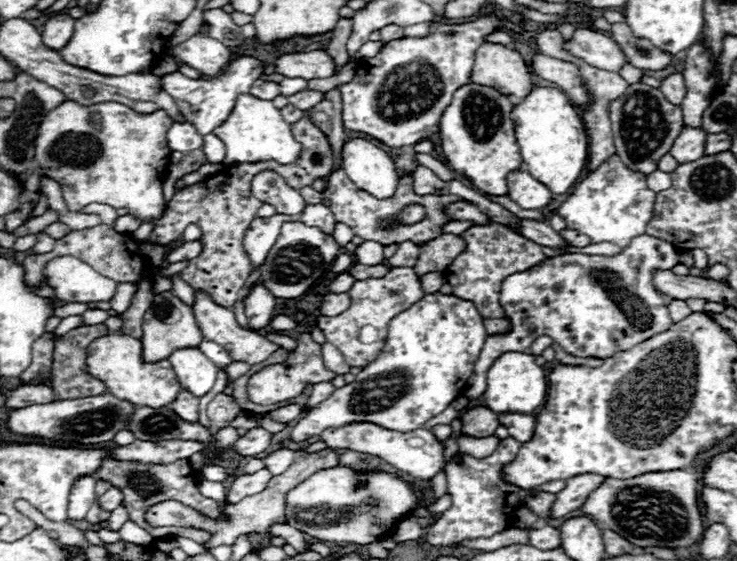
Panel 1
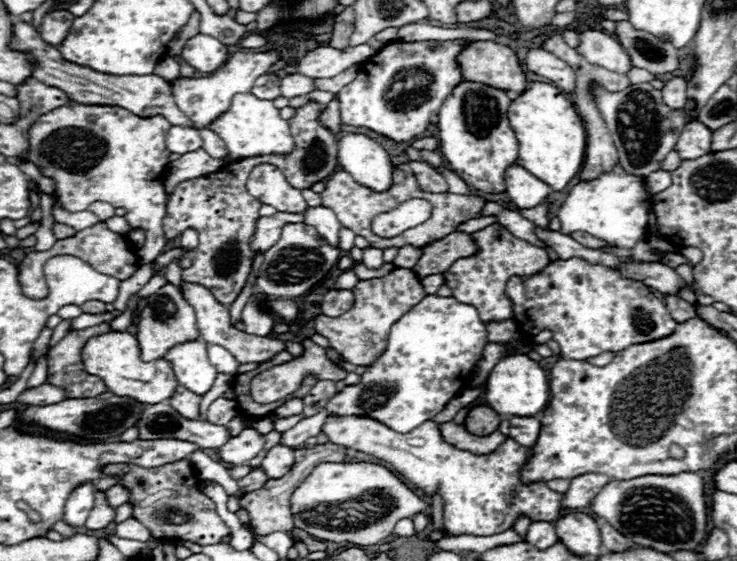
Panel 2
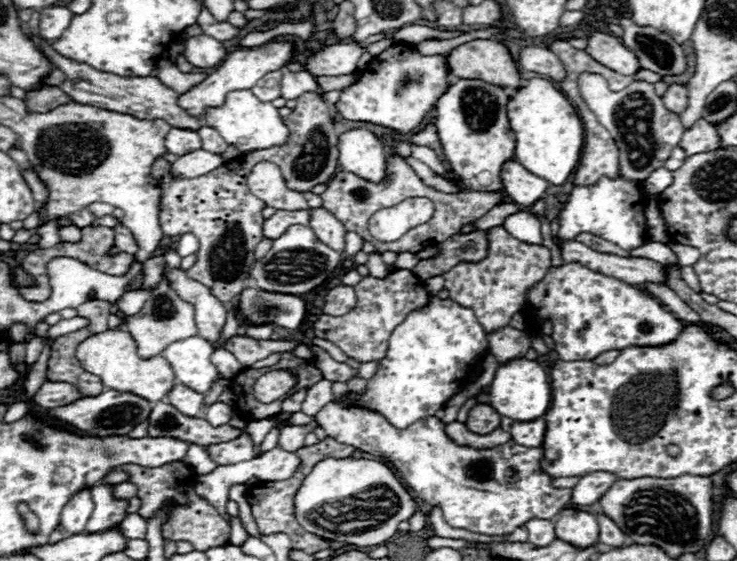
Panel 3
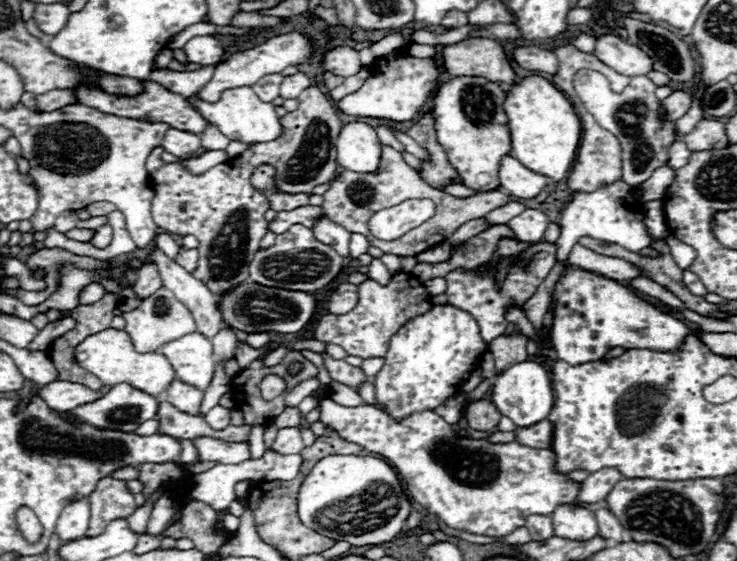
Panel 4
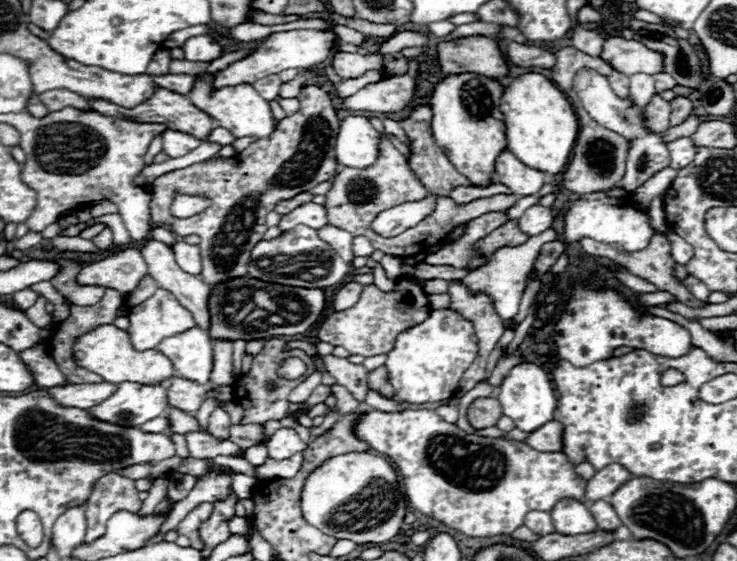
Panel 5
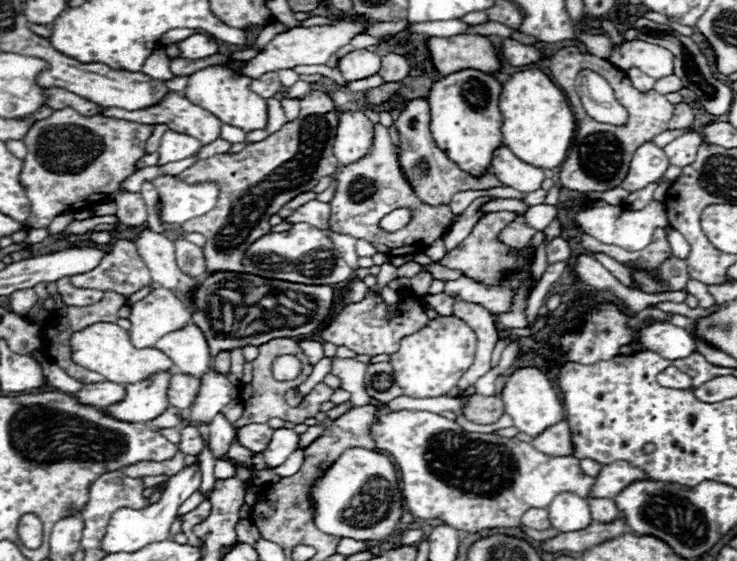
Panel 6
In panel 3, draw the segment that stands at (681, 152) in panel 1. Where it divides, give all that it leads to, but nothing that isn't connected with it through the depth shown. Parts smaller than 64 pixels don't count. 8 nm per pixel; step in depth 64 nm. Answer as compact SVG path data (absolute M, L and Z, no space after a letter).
M700 118L690 130L684 132L680 146L688 156L700 154L700 152L712 152L720 148L720 136L718 136L718 126Z

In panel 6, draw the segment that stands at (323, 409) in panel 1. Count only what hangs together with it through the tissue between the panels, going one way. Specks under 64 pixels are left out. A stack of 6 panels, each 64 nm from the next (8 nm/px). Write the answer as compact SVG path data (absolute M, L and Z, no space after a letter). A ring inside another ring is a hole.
M440 316L430 320L428 328L406 336L400 342L398 352L392 354L392 368L396 372L396 384L410 398L434 398L442 396L458 384L462 374L472 366L476 352L476 336L472 328L456 316ZM278 428L274 432L272 444L262 452L266 468L276 468L276 466L284 464L284 460L296 450L296 444L298 444L298 434L294 430Z

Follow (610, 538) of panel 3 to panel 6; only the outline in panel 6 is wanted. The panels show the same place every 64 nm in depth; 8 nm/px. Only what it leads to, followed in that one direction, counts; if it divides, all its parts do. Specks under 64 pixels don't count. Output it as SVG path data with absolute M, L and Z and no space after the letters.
M590 496L586 500L588 500L592 520L596 520L596 522L608 522L608 520L614 520L618 516L618 508L616 508L614 500L590 498Z

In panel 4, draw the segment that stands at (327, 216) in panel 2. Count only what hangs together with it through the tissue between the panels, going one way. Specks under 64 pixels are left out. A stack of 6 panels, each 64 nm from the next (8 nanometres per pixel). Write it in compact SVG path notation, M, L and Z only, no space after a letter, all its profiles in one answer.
M322 216L322 218L316 222L316 226L314 226L314 236L316 236L320 242L332 246L336 252L340 252L340 256L344 256L344 258L350 256L350 250L348 250L350 232L344 230L342 226L334 224L334 222L328 220L326 216Z

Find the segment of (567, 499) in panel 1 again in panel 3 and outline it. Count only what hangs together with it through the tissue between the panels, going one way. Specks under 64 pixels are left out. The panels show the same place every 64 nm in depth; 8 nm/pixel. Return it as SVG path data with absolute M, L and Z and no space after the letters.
M612 472L586 474L586 476L574 486L572 504L582 504L582 506L596 504L616 480L618 480L618 476L612 476Z

